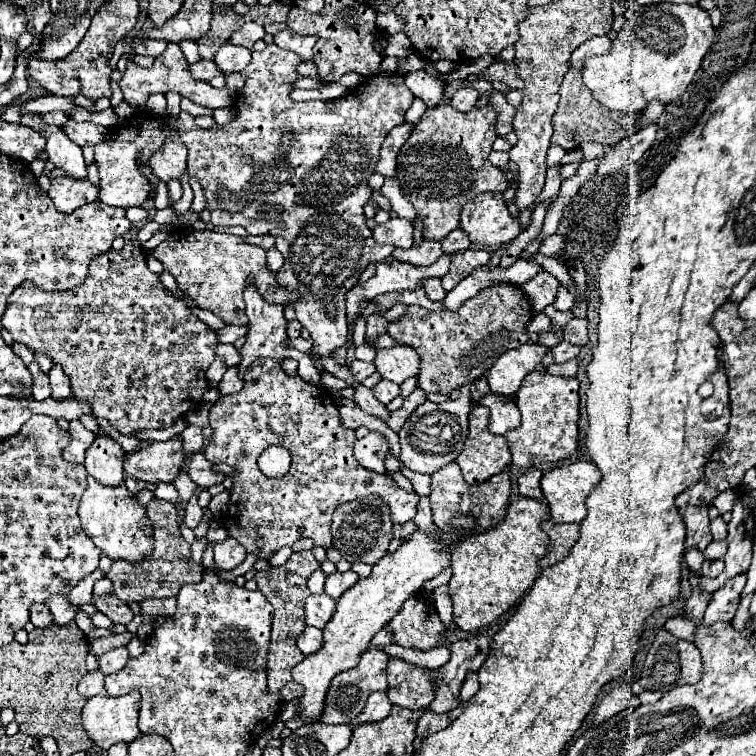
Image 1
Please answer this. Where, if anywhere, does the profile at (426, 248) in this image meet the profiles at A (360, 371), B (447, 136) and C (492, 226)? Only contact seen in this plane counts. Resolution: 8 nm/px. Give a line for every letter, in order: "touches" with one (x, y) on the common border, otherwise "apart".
A: apart
B: touches (430, 240)
C: apart

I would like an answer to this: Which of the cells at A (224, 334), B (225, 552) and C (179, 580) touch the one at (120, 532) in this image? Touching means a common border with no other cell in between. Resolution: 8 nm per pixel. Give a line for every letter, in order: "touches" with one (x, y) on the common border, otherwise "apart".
A: apart
B: apart
C: touches (152, 539)

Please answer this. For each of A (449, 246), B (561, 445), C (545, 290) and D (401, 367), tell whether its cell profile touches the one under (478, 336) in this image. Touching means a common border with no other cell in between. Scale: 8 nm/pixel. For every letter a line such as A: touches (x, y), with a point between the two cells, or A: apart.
A: apart
B: apart
C: touches (528, 299)
D: touches (416, 351)

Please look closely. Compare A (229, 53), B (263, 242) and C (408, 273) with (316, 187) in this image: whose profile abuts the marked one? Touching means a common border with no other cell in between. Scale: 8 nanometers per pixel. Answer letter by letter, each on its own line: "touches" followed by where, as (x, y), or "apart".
A: touches (248, 63)
B: touches (266, 234)
C: touches (345, 301)

